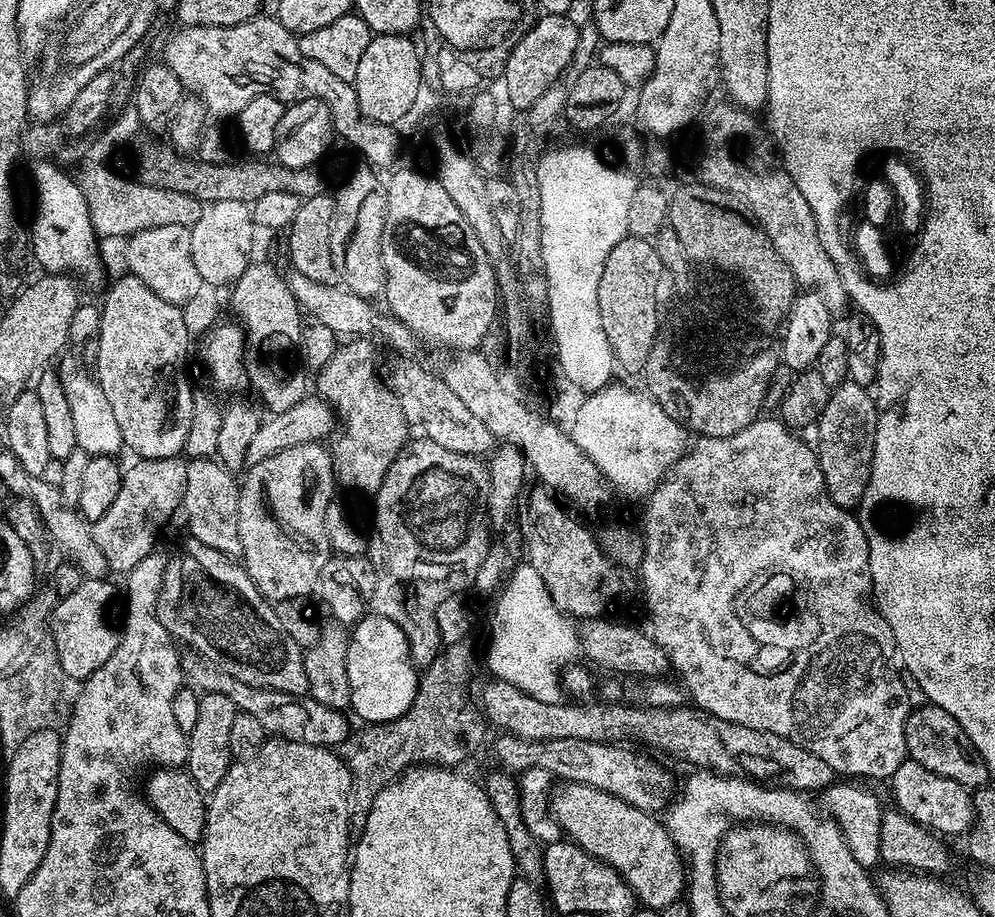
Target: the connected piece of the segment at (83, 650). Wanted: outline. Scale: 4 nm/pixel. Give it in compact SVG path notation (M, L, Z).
M108 578L81 579L79 586L65 595L54 608L54 635L56 653L65 677L83 682L114 654L120 641L120 632L112 625L112 584Z

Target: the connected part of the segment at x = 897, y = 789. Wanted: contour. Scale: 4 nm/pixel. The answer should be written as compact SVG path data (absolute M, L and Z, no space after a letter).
M907 759L894 770L890 778L892 796L896 799L895 807L905 812L914 822L921 824L929 832L935 832L941 837L960 836L972 831L972 822L975 820L972 792L963 788L958 782L950 778L942 778L926 766L918 766L918 762Z

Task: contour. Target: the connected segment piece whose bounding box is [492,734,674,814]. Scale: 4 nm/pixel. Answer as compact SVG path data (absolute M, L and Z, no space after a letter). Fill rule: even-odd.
M507 734L497 735L497 740L492 744L492 756L497 760L499 767L503 771L519 774L530 770L531 768L541 768L548 772L549 777L557 781L567 782L570 784L585 784L588 787L594 787L598 791L605 792L611 796L616 796L622 802L634 806L643 812L660 814L669 807L673 799L672 780L656 764L651 764L648 760L639 760L630 752L626 752L616 744L599 744L589 740L575 740L574 738L562 738L561 740L545 740L539 742L536 740L523 740L517 736Z

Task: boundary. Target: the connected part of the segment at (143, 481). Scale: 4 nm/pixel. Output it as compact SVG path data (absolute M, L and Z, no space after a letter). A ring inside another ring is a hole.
M171 456L156 460L139 459L134 462L129 469L126 468L123 471L118 494L115 496L114 502L111 503L107 516L96 520L91 527L92 536L113 573L116 571L120 574L126 574L155 549L158 532L172 514L177 513L185 492L188 462L183 457Z

